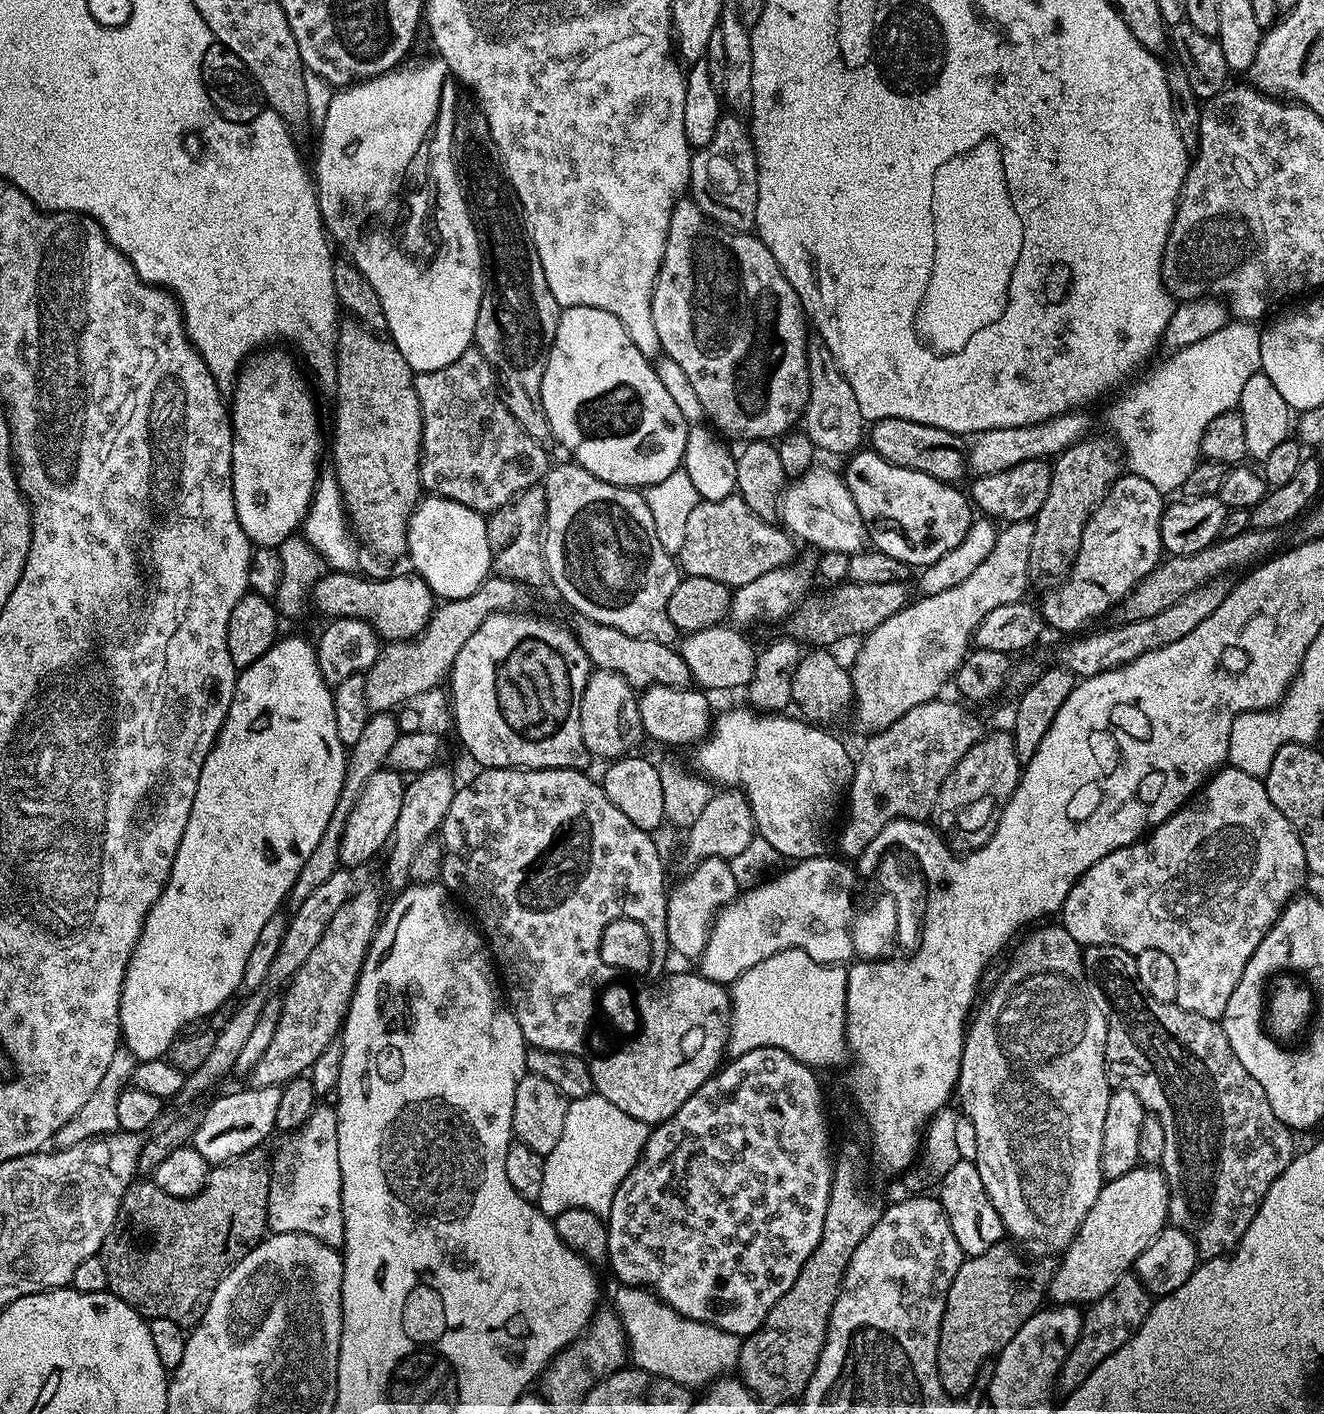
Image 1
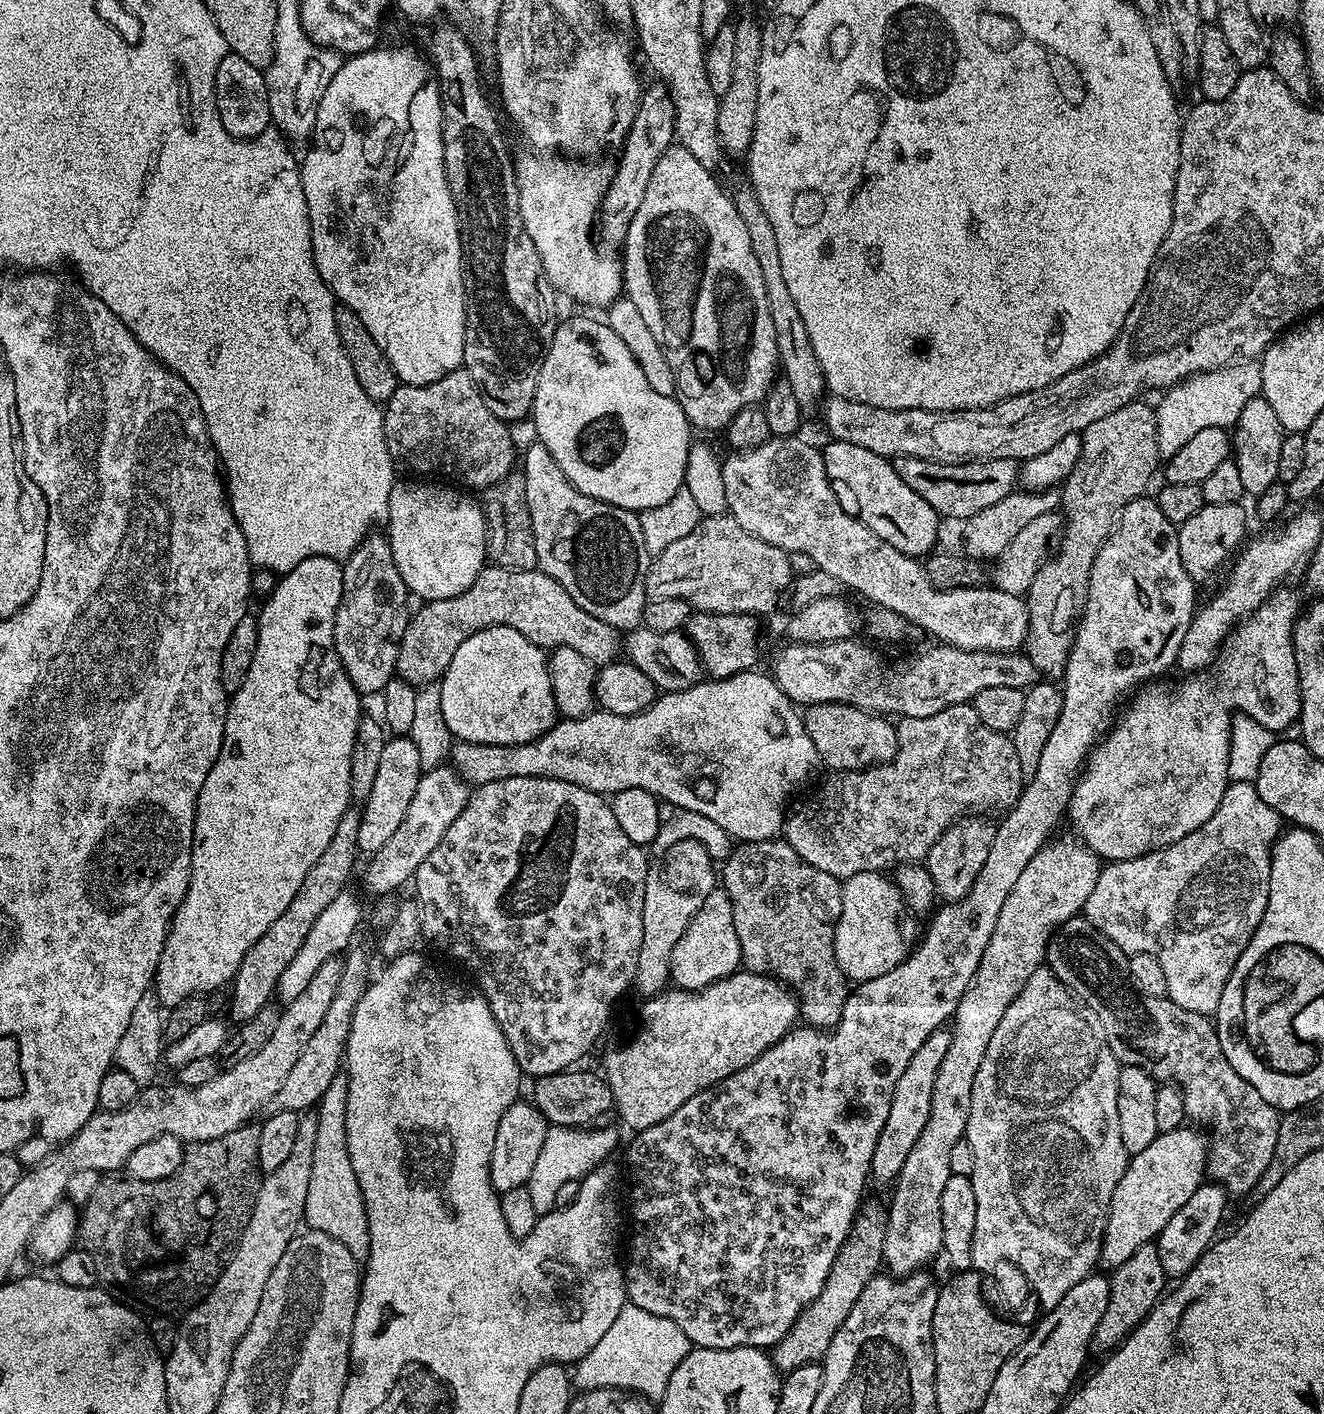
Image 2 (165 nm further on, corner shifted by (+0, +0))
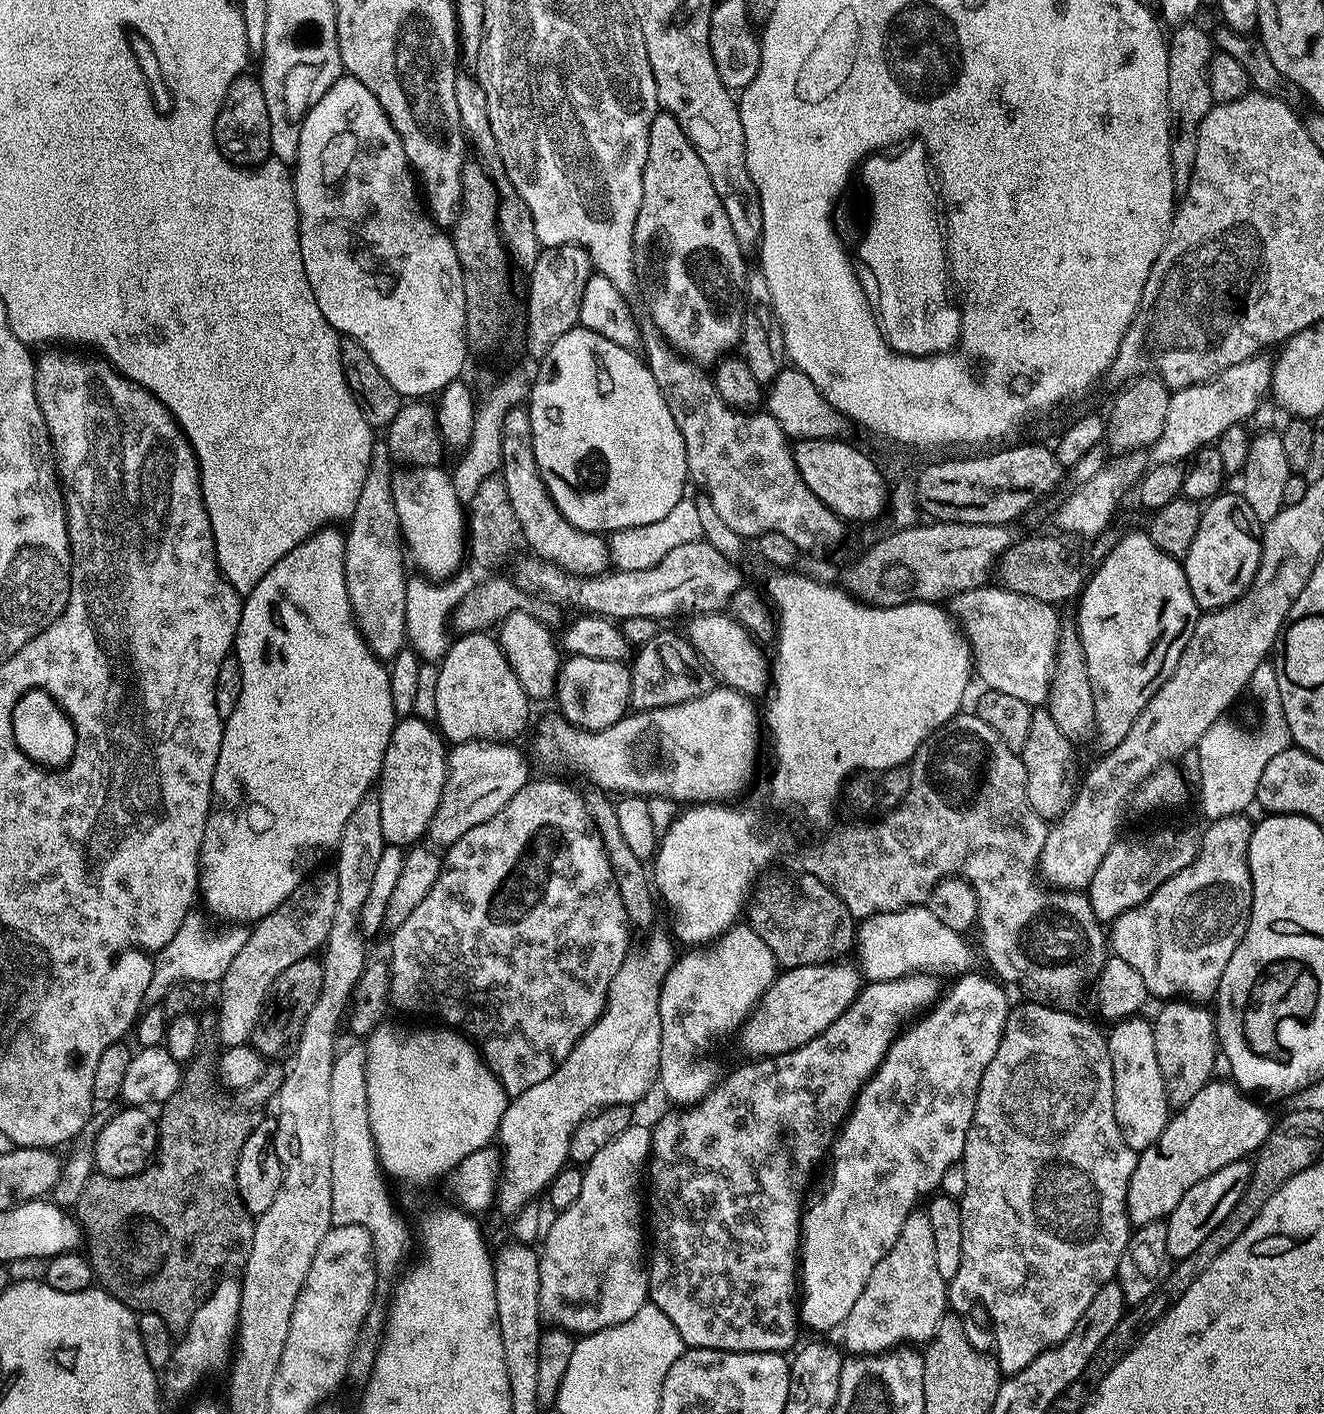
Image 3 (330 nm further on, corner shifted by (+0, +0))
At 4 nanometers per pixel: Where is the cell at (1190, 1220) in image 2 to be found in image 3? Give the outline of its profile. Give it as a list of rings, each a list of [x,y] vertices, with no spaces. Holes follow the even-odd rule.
[[[1245,1158],[1230,1162],[1230,1166],[1222,1166],[1222,1170],[1214,1170],[1214,1174],[1202,1178],[1198,1186],[1190,1186],[1190,1190],[1186,1190],[1182,1202],[1178,1202],[1178,1206],[1174,1206],[1172,1213],[1166,1217],[1166,1250],[1173,1261],[1186,1258],[1198,1250],[1198,1245],[1214,1231],[1214,1226],[1221,1224],[1226,1214],[1234,1210],[1251,1177],[1252,1160]]]

